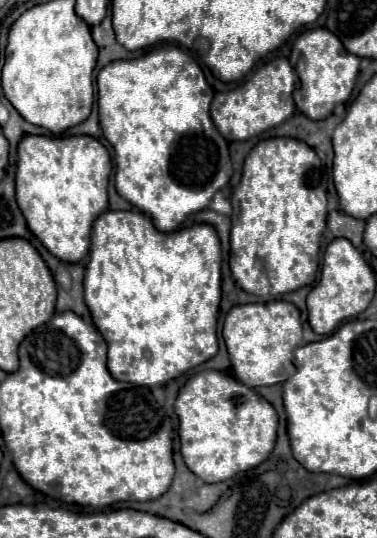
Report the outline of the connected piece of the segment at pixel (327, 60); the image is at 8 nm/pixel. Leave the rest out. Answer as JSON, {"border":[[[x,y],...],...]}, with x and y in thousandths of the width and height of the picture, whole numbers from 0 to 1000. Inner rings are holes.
{"border":[[[828,54],[790,65],[769,99],[769,117],[796,143],[796,165],[780,173],[785,199],[828,225],[865,221],[897,191],[928,184],[955,128],[955,106],[923,99],[902,72],[870,54]]]}

